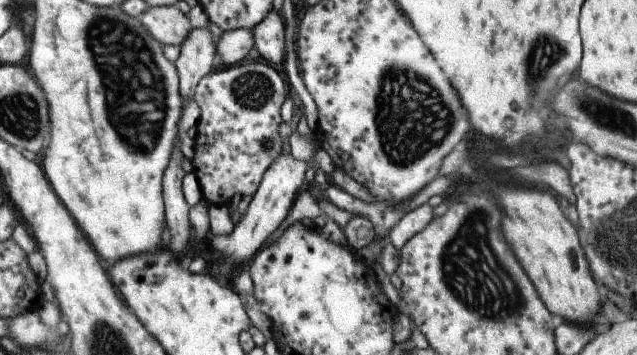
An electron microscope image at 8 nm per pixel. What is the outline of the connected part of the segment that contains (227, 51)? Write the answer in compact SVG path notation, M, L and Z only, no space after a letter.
M247 29L225 30L215 42L215 54L224 67L243 62L253 47L253 36Z

